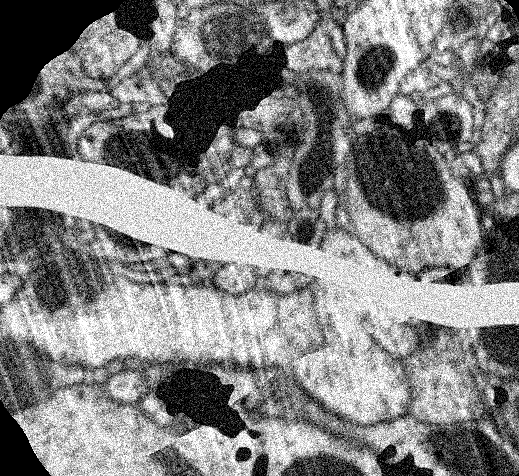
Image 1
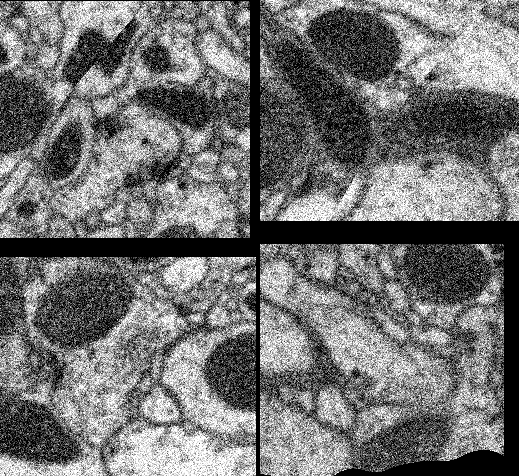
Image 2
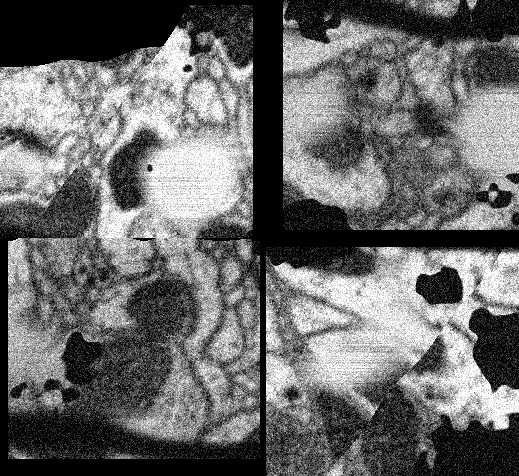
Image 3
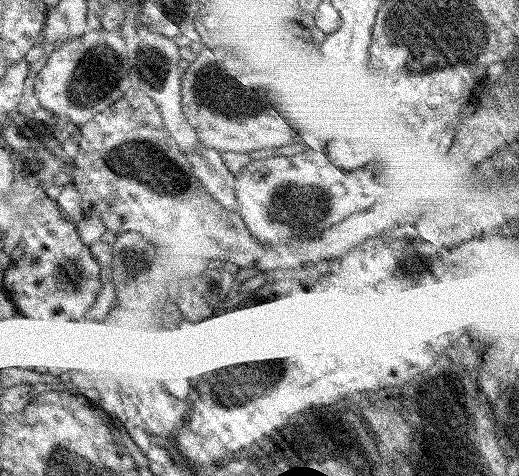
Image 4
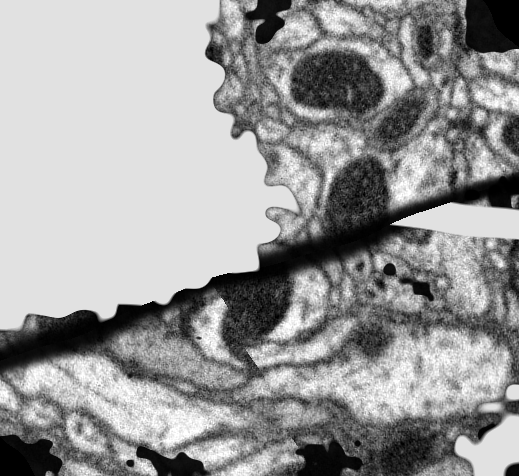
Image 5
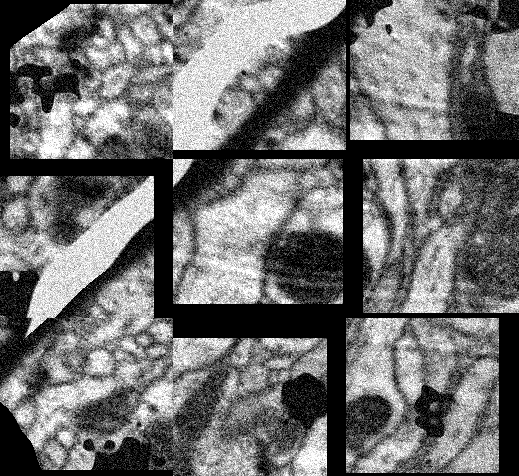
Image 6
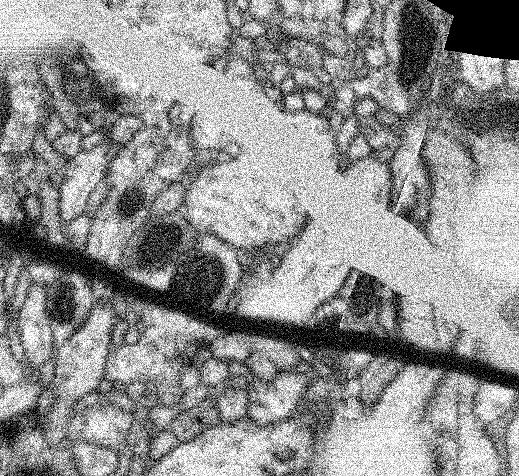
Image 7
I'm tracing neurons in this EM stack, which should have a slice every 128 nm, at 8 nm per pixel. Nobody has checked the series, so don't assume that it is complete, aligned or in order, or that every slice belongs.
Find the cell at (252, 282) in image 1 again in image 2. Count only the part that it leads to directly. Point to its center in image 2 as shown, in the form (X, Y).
(323, 264)

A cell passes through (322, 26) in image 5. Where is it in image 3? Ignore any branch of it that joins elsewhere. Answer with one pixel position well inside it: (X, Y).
(204, 97)

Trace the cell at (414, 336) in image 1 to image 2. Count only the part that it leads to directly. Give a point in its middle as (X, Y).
(160, 406)

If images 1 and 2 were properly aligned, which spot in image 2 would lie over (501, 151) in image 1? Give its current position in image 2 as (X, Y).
(202, 279)

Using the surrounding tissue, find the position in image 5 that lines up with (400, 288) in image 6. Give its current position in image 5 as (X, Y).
(260, 397)

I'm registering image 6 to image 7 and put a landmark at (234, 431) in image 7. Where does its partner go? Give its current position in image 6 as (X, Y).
(367, 51)

